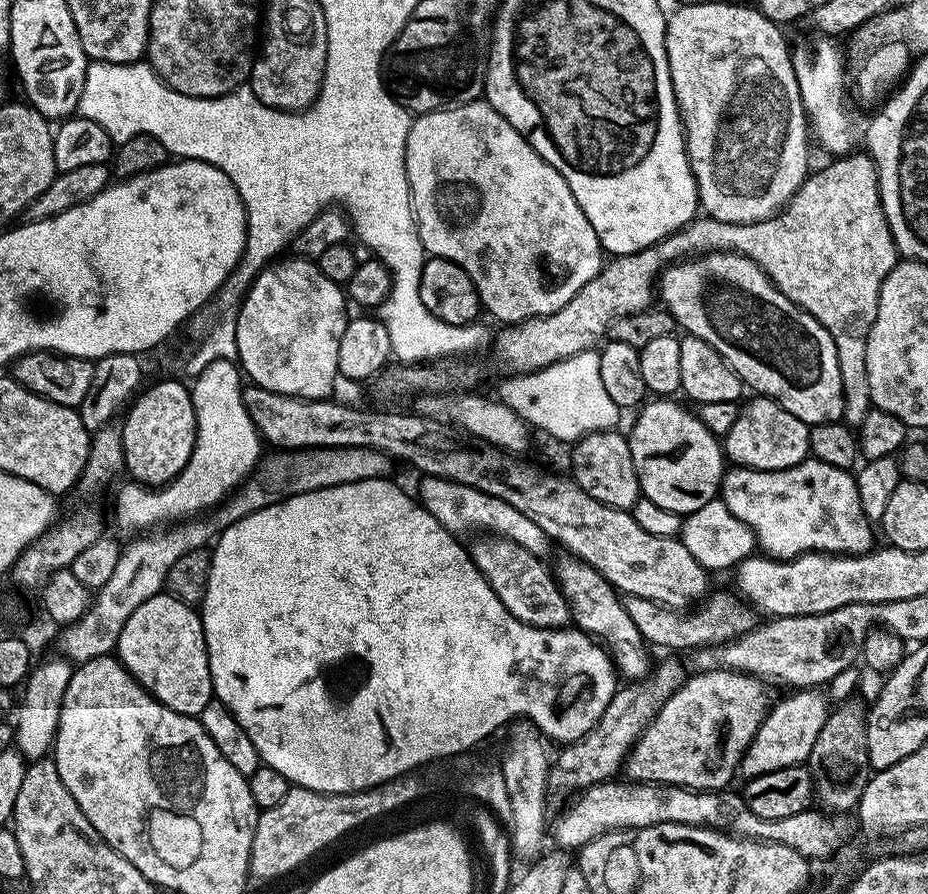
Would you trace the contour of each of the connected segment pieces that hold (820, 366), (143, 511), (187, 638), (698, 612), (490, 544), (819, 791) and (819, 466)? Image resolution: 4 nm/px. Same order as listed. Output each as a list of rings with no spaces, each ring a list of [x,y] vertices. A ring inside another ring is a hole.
[[[706,252],[679,262],[673,262],[658,277],[658,300],[664,311],[676,321],[681,329],[684,328],[683,331],[687,335],[702,338],[702,342],[710,342],[710,346],[714,346],[714,350],[718,350],[718,354],[722,354],[724,361],[735,370],[740,381],[753,393],[770,397],[786,410],[790,410],[790,414],[794,414],[794,418],[798,418],[809,426],[825,424],[831,420],[840,420],[843,417],[842,370],[838,370],[838,350],[834,346],[834,338],[830,338],[828,331],[809,312],[803,312],[797,304],[790,302],[790,298],[786,298],[786,294],[782,294],[782,290],[776,288],[776,283],[750,258],[737,252]]]
[[[215,360],[210,362],[210,366],[206,366],[201,372],[195,373],[193,380],[196,381],[191,381],[190,391],[196,415],[196,444],[192,448],[190,458],[184,469],[163,486],[145,486],[135,482],[127,482],[128,484],[122,485],[117,490],[116,524],[124,532],[144,534],[149,530],[171,525],[173,522],[183,522],[189,518],[199,517],[201,514],[215,509],[223,504],[261,463],[262,441],[244,405],[245,385],[240,384],[240,380],[242,381],[241,369],[231,360]]]
[[[161,594],[154,598],[146,598],[146,602],[142,602],[142,606],[138,606],[138,610],[134,610],[134,614],[130,614],[130,618],[126,618],[126,626],[122,626],[122,634],[118,634],[118,642],[114,649],[114,655],[116,659],[123,664],[124,669],[126,669],[155,700],[162,702],[162,706],[166,706],[178,714],[199,717],[200,712],[206,710],[206,706],[214,698],[212,679],[210,678],[210,658],[208,657],[208,647],[206,646],[206,638],[204,637],[204,624],[200,621],[199,611],[197,611],[193,605],[182,602],[178,598],[167,594]]]
[[[713,591],[699,606],[681,612],[641,596],[629,596],[623,603],[626,614],[630,614],[634,626],[638,626],[642,638],[653,649],[688,648],[687,650],[695,650],[710,648],[714,644],[728,644],[742,634],[751,631],[758,623],[753,609],[745,604],[739,595],[731,591],[730,593],[715,592]]]
[[[484,534],[470,544],[472,560],[478,570],[490,582],[494,594],[524,624],[535,628],[567,628],[572,620],[572,611],[556,582],[555,575],[544,565],[545,561],[534,553],[516,545],[506,537]]]
[[[849,698],[843,703],[837,703],[835,707],[829,711],[826,722],[822,726],[822,731],[818,733],[818,738],[814,741],[814,750],[810,750],[810,754],[808,755],[806,761],[806,767],[808,771],[812,773],[812,787],[814,789],[815,799],[818,801],[818,804],[820,800],[821,805],[819,804],[819,807],[821,809],[827,810],[832,814],[840,814],[836,812],[848,812],[851,810],[851,808],[853,811],[853,809],[855,809],[860,803],[860,799],[862,798],[862,790],[866,790],[866,786],[868,785],[870,769],[868,766],[868,747],[866,746],[866,730],[868,729],[868,722],[866,719],[866,704],[863,704],[862,701],[856,699],[857,698]]]
[[[811,458],[798,462],[786,470],[754,470],[732,466],[720,481],[719,499],[738,518],[746,522],[756,536],[757,549],[774,560],[792,560],[805,552],[827,552],[845,556],[860,556],[874,547],[873,525],[866,518],[858,498],[855,475],[849,469],[830,466],[827,462]]]

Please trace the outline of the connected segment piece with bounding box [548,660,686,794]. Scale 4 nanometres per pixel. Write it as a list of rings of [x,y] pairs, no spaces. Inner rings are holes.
[[[664,660],[660,665],[653,667],[649,671],[645,683],[641,686],[639,683],[632,682],[627,686],[621,687],[610,702],[610,706],[606,706],[606,710],[602,714],[602,718],[587,732],[581,740],[575,740],[570,745],[561,747],[560,753],[555,754],[551,761],[551,768],[549,770],[548,787],[554,793],[556,792],[572,792],[571,794],[579,793],[586,788],[592,788],[595,784],[602,784],[613,779],[612,776],[616,771],[625,767],[629,754],[632,748],[638,742],[638,738],[646,730],[646,726],[658,714],[658,710],[664,705],[669,698],[679,690],[680,685],[686,679],[686,671],[676,660]]]

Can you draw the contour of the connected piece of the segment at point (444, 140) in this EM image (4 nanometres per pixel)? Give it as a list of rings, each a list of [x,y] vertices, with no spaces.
[[[487,99],[453,104],[452,107],[440,108],[437,112],[417,115],[406,138],[406,178],[412,195],[412,213],[416,215],[416,232],[422,238],[425,253],[429,257],[446,258],[462,266],[462,270],[470,274],[470,282],[474,282],[478,290],[483,311],[489,312],[494,319],[501,320],[501,325],[521,324],[524,320],[549,316],[554,314],[554,310],[562,310],[562,306],[566,306],[566,302],[570,302],[570,298],[574,298],[574,294],[578,294],[582,286],[590,282],[590,278],[598,275],[606,263],[606,253],[598,242],[598,234],[594,234],[594,226],[590,226],[586,214],[582,214],[582,206],[578,206],[566,178],[562,178],[562,174],[558,174],[558,170],[554,170],[550,162],[542,159],[528,145],[528,139],[518,134],[518,130],[514,130],[514,126],[510,126],[510,122],[506,122],[506,118],[502,118],[502,114],[498,114],[498,110],[494,110]]]

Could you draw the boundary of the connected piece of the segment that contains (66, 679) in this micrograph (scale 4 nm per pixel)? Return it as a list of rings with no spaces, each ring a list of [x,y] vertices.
[[[56,654],[53,660],[48,660],[45,664],[37,663],[29,672],[28,679],[24,681],[24,697],[21,700],[19,697],[18,707],[15,709],[17,712],[16,720],[14,719],[14,747],[23,754],[25,761],[43,760],[53,751],[58,718],[62,714],[62,698],[66,694],[66,686],[70,686],[73,667],[73,661]]]

